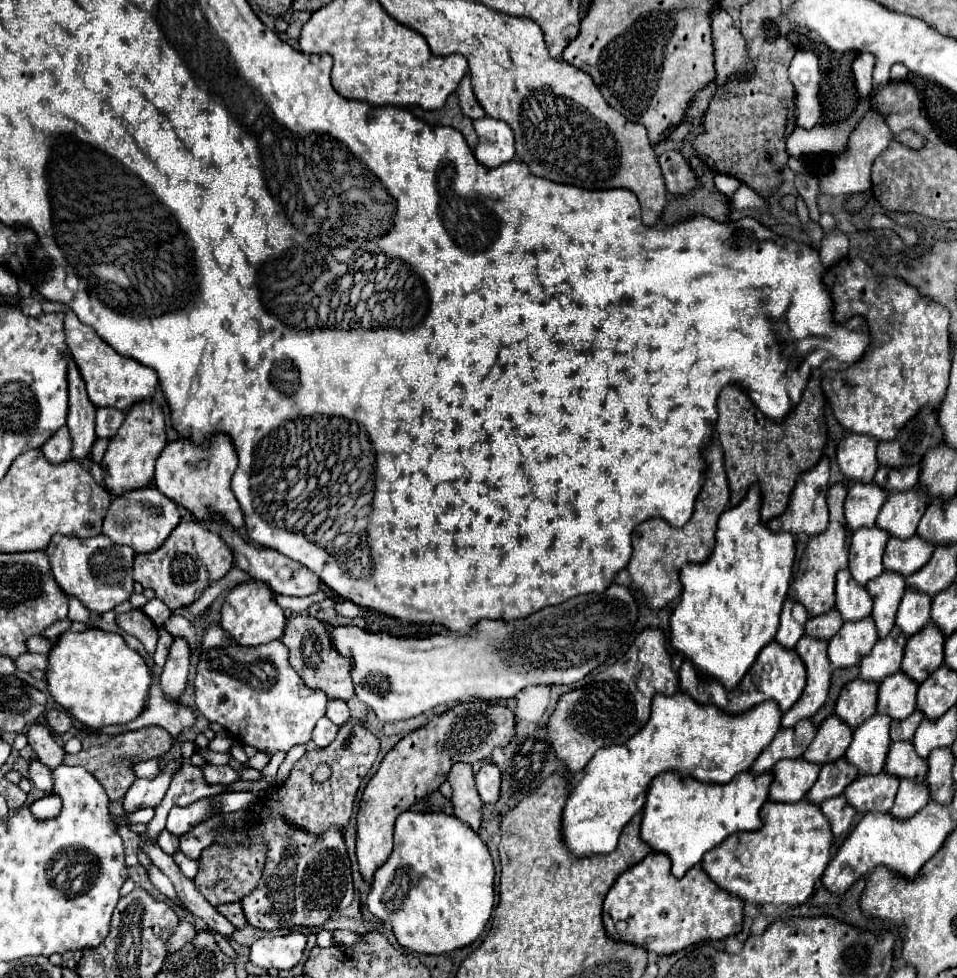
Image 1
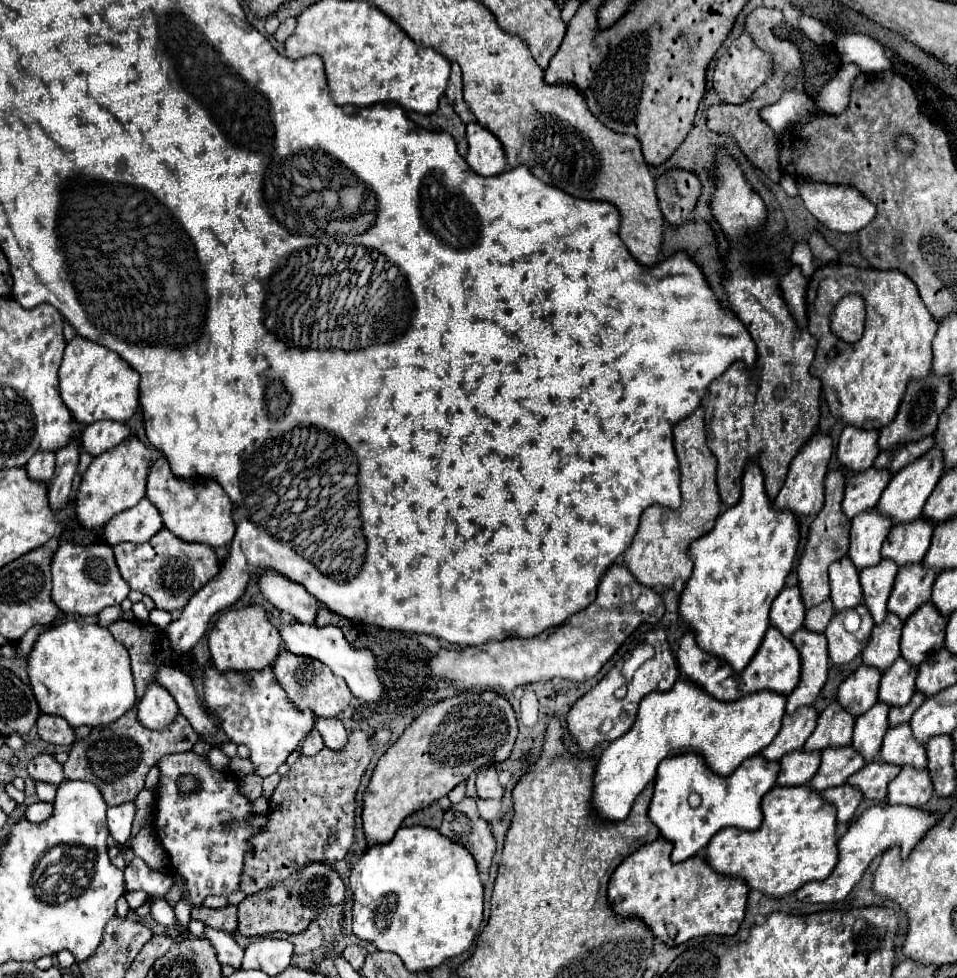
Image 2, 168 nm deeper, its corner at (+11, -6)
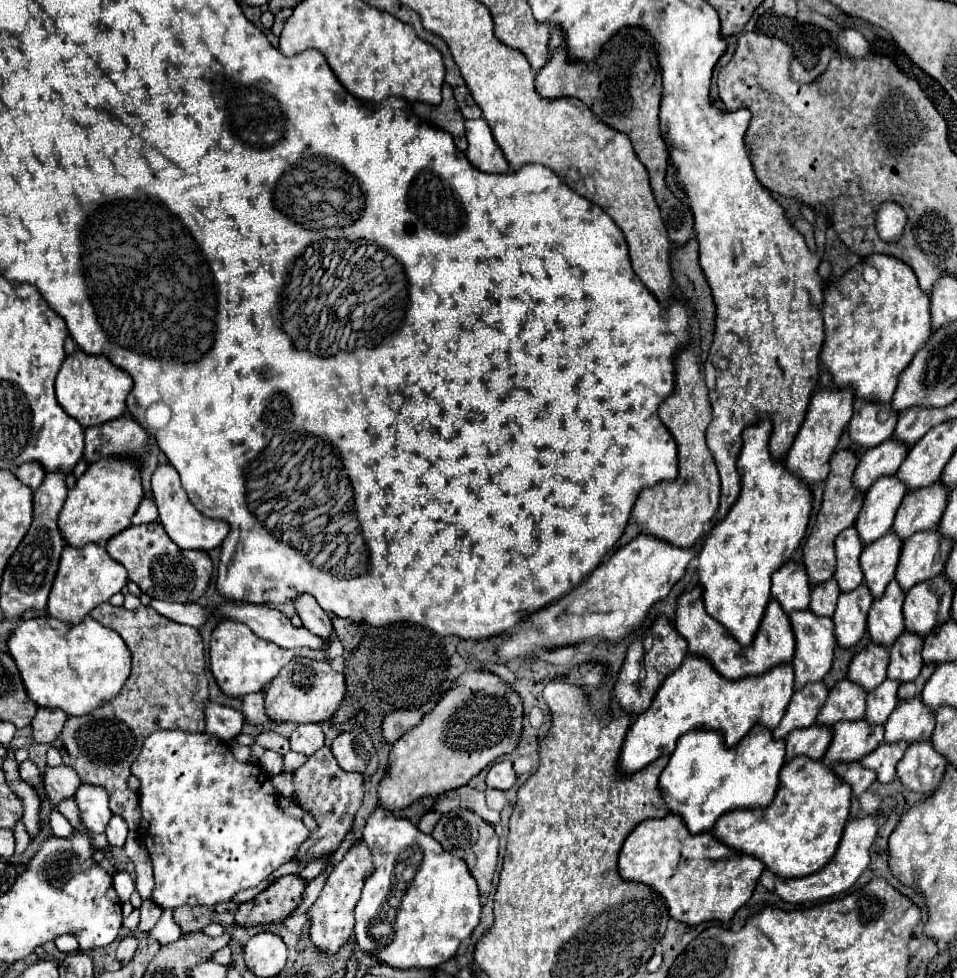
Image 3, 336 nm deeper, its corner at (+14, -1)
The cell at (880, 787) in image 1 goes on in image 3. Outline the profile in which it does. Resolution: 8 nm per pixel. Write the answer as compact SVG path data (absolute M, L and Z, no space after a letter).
M883 742L881 746L877 746L877 750L873 750L873 754L867 754L865 758L861 758L861 764L865 768L875 770L877 780L885 784L895 778L897 762L903 758L905 750L907 750L905 742L897 742L897 746L889 746L887 742Z

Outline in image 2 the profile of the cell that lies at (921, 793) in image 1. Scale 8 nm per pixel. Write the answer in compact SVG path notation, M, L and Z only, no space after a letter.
M902 767L896 779L888 785L888 805L922 807L934 795L928 771Z

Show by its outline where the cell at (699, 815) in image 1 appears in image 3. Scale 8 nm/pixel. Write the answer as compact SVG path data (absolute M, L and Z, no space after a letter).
M753 726L753 734L749 734L745 742L733 746L733 750L725 750L721 734L709 734L707 730L693 730L693 734L685 734L685 738L677 742L677 748L669 758L669 764L661 772L659 786L671 812L683 816L691 834L699 834L705 830L709 832L715 826L717 818L723 816L725 812L737 808L767 806L769 802L773 802L775 792L779 788L779 770L783 762L785 762L785 740L775 740L771 732L765 730L765 726Z

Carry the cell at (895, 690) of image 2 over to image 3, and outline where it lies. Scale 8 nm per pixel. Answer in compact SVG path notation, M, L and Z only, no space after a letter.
M905 630L891 646L887 678L899 682L915 680L919 676L919 670L923 668L921 646L923 646L923 638Z

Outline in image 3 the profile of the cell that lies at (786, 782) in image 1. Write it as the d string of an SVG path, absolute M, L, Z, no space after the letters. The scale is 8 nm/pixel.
M809 726L809 730L793 730L787 738L787 762L795 756L809 756L809 758L823 758L825 750L829 748L829 734L831 726Z

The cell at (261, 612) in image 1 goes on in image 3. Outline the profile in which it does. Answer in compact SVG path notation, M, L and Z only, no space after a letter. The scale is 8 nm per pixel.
M223 620L215 628L211 650L209 650L211 672L213 672L219 688L223 690L223 694L229 698L243 698L253 692L263 692L263 688L269 686L269 682L279 674L279 670L295 656L313 658L313 650L281 648L273 642L259 638L249 626L233 622L233 620Z

